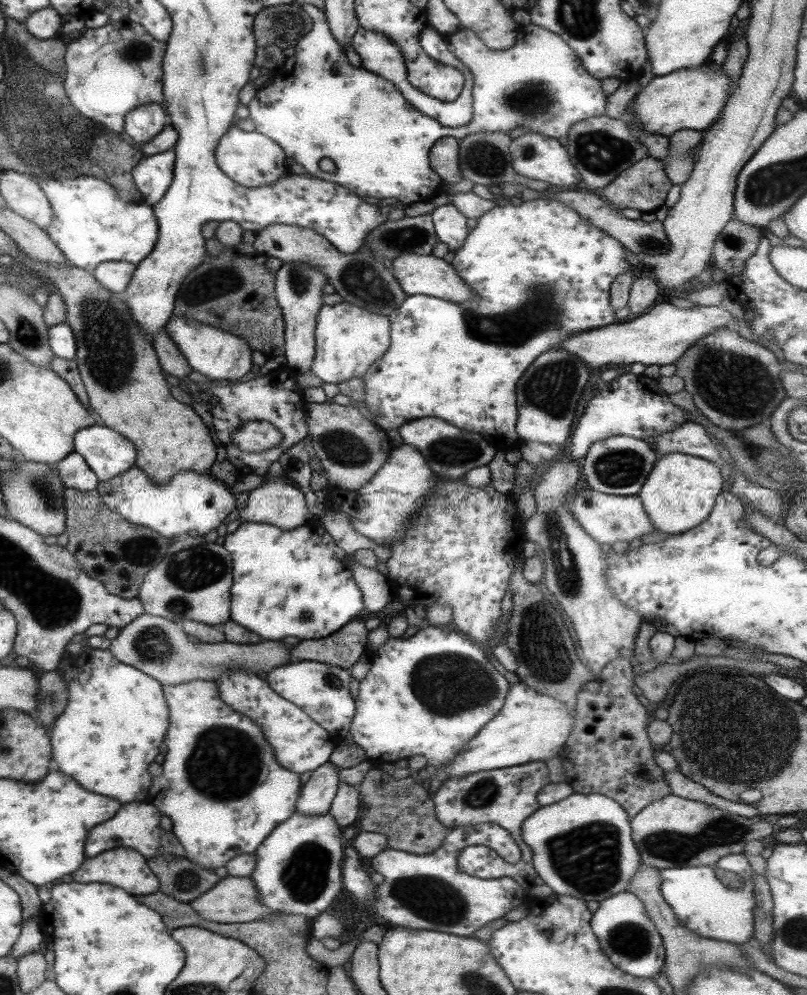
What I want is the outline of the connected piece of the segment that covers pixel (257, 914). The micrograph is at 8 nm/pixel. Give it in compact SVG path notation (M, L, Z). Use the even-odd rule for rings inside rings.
M225 877L189 902L193 912L211 922L251 922L269 915L281 915L257 902L257 891L249 877Z

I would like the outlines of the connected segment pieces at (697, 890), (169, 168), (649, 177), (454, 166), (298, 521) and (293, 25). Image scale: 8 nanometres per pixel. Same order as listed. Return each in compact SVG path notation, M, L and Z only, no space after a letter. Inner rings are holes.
M729 854L718 858L716 865L723 870L734 872L743 879L743 886L737 889L725 888L714 876L711 866L683 866L660 869L661 897L665 899L675 918L687 930L706 939L717 939L731 944L743 944L752 938L753 907L753 870L742 854Z
M174 150L144 156L133 167L131 178L144 203L153 206L169 188L174 165Z
M649 156L629 165L603 187L601 196L617 208L654 212L663 205L671 181L663 171L664 163Z
M450 137L437 139L431 149L429 149L429 164L442 182L453 185L461 180L461 170L459 170L459 140Z
M273 470L267 476L265 482L259 487L249 490L245 506L238 514L238 520L242 522L259 522L268 524L283 530L293 530L311 521L311 514L305 506L305 499L301 490L295 484Z
M295 2L262 8L252 24L258 47L275 45L281 50L294 48L312 26L307 13Z

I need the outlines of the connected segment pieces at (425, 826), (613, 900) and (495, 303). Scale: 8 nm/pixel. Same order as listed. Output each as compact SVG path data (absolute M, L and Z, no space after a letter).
M369 768L357 789L361 808L367 808L361 811L355 824L358 831L382 835L386 838L386 847L408 854L430 854L441 847L449 830L436 820L432 797L413 775L395 779L382 769Z
M623 891L600 900L598 908L592 913L590 927L595 938L598 940L600 950L610 960L610 963L621 972L634 977L650 979L655 973L659 973L659 969L664 968L662 938L657 930L655 930L653 922L647 918L643 902L637 896L633 896L633 893Z
M529 200L529 202L519 202L519 204L509 204L509 206L495 206L489 211L484 212L475 224L475 227L467 233L465 240L458 250L453 251L453 259L450 265L453 267L461 280L465 281L465 285L469 285L473 298L465 300L465 302L449 302L441 299L430 298L423 295L406 295L397 310L393 310L386 317L389 321L390 328L390 344L387 351L380 356L376 362L369 366L369 369L363 374L361 380L365 384L363 403L375 418L375 424L380 429L398 430L399 426L406 422L433 416L433 418L441 418L456 426L458 429L471 432L481 432L481 436L485 440L489 440L489 446L493 446L496 451L506 451L516 448L522 441L515 432L515 423L517 422L517 404L515 385L521 374L529 367L537 356L547 352L547 350L556 349L556 345L568 338L571 334L580 334L585 330L595 330L602 326L613 324L615 319L614 310L609 305L609 291L611 282L617 275L631 271L631 274L638 272L639 269L631 266L624 258L624 248L621 243L611 238L605 232L597 229L577 212L567 207L561 202L555 200Z

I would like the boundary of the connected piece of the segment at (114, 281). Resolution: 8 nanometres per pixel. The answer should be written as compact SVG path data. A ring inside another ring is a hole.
M100 262L91 272L95 280L109 292L121 294L129 284L136 265L129 262Z

